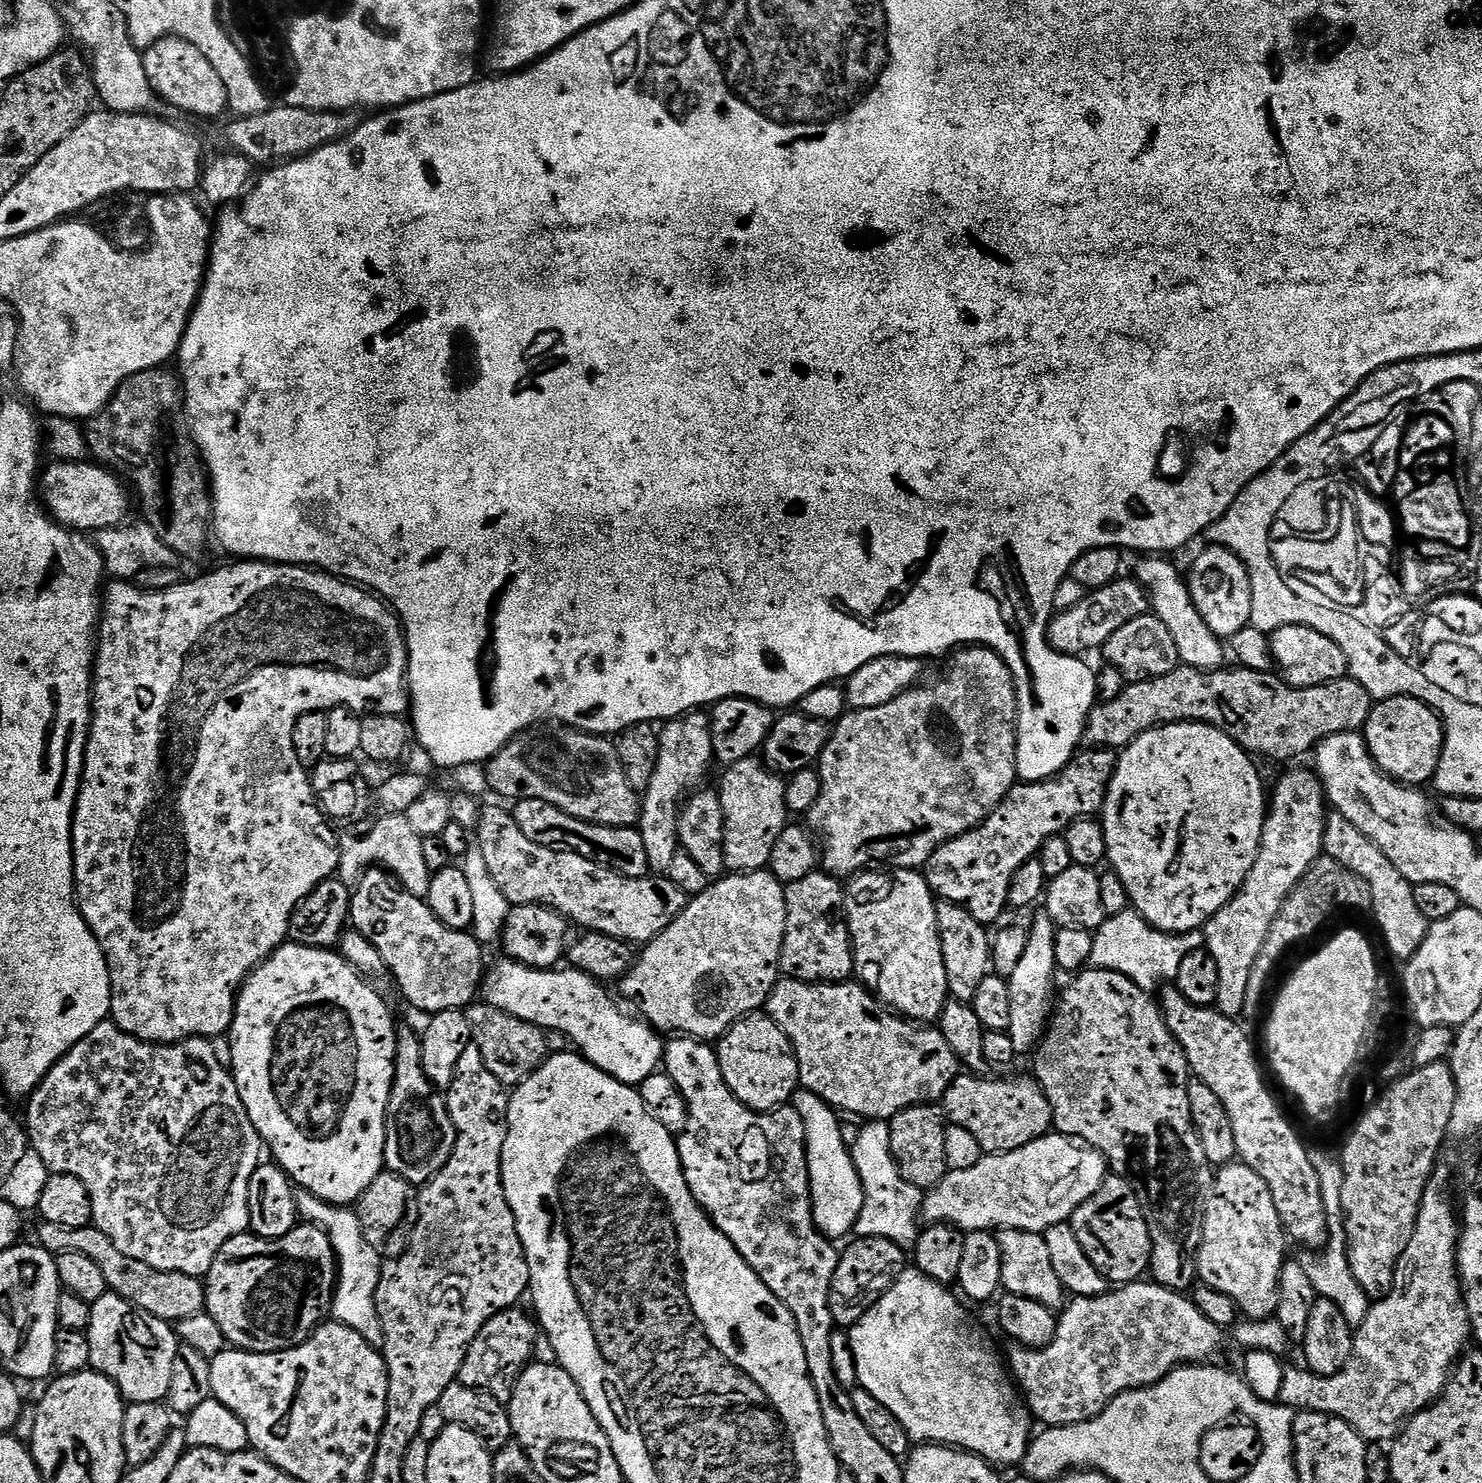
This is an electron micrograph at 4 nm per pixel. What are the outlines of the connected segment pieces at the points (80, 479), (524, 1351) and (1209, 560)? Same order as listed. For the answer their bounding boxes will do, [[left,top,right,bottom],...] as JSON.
[[42,459,130,534],[459,1310,538,1389],[1186,546,1252,638]]

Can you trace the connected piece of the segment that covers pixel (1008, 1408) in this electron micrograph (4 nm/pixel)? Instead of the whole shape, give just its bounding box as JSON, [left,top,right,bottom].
[847,1269,1034,1466]

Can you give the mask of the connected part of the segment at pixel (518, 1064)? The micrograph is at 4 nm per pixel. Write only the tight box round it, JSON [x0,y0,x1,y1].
[466,1002,549,1086]

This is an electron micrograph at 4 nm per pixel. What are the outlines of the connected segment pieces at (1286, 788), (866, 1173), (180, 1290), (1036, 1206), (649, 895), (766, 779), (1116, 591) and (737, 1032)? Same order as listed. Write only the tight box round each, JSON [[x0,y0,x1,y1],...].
[[1202,772,1326,1017],[850,1121,920,1249],[39,1224,204,1322],[922,1134,1110,1234],[474,808,689,946],[718,758,790,874],[1046,578,1149,656],[716,1018,798,1112]]

